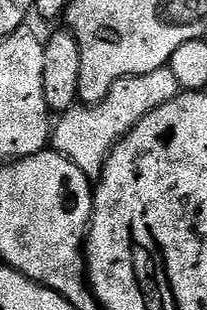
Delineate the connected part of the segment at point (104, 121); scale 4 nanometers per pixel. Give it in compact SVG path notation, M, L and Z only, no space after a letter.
M162 67L158 70L150 70L150 74L134 74L133 76L124 76L102 98L102 102L97 104L80 104L74 106L69 112L59 113L60 120L51 125L50 128L50 148L51 151L64 156L82 174L90 178L99 178L104 169L104 164L108 161L109 154L114 150L114 146L146 114L158 110L166 102L170 102L175 96L181 95L182 90L178 86L178 78L174 78L174 70L168 67Z

